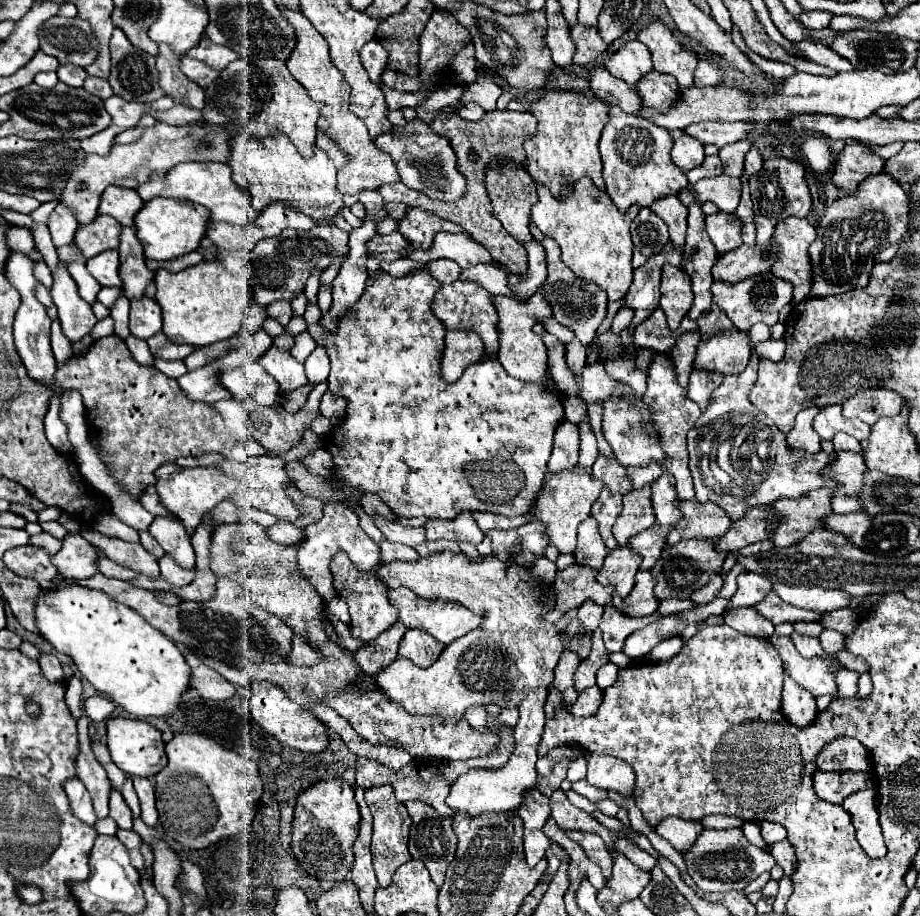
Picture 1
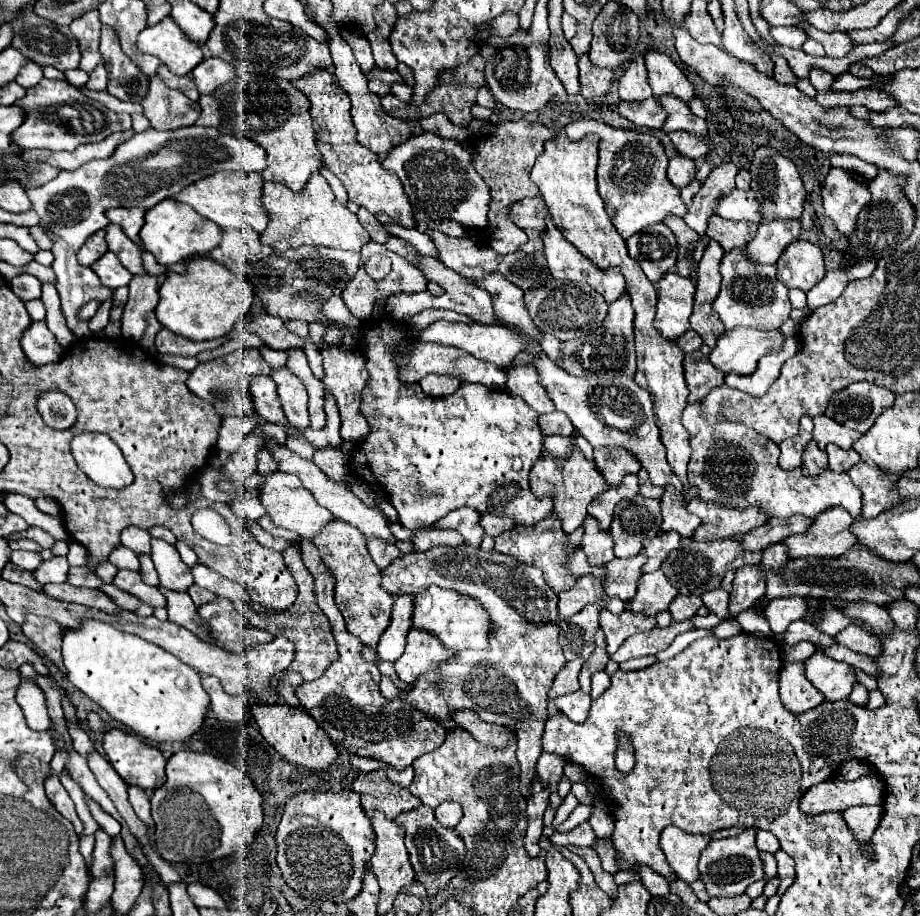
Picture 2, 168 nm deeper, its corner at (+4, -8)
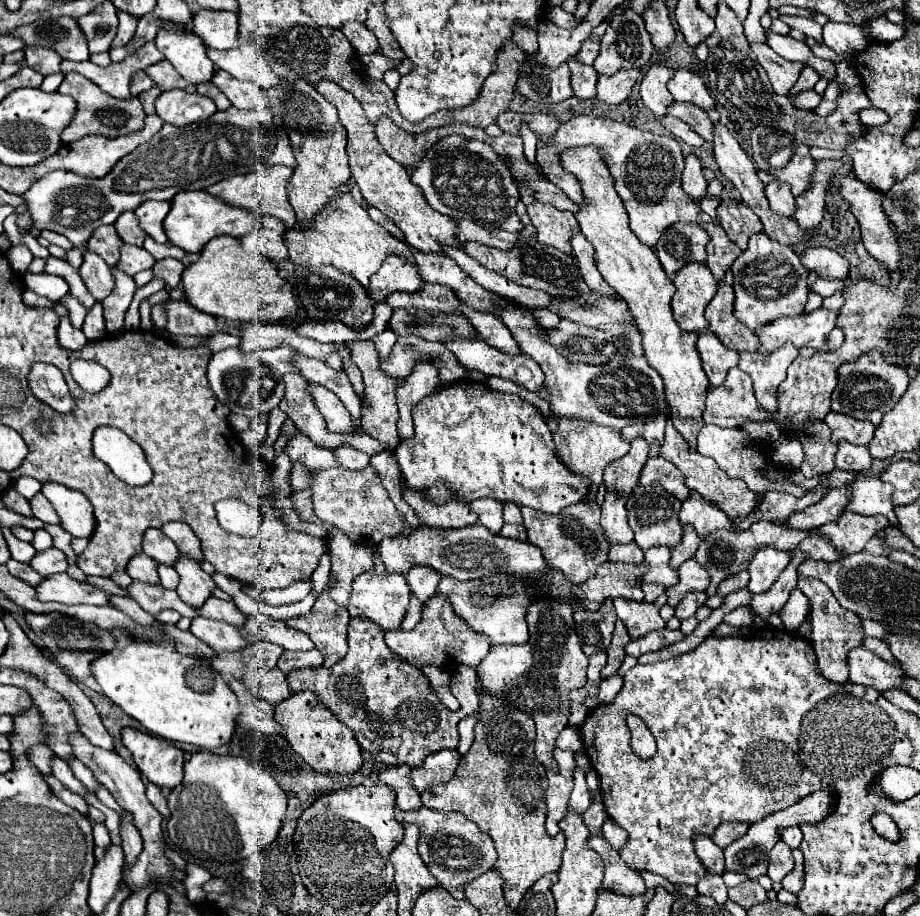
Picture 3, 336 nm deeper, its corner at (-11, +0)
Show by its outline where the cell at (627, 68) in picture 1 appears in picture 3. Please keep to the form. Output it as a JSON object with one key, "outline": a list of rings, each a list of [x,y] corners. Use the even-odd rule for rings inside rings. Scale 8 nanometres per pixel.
{"outline":[[[651,64],[649,72],[645,74],[645,78],[641,80],[641,100],[643,104],[655,114],[655,116],[663,116],[665,108],[669,104],[673,104],[673,96],[667,90],[667,82],[673,76],[673,70],[667,68],[665,64]]]}

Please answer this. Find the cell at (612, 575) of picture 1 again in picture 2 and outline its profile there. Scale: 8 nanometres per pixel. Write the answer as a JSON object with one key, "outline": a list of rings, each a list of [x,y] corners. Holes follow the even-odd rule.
{"outline":[[[638,554],[626,560],[614,558],[612,562],[606,564],[606,578],[604,578],[604,588],[608,596],[618,596],[620,600],[628,602],[636,594],[638,578],[642,576],[642,566],[646,564],[646,556]]]}

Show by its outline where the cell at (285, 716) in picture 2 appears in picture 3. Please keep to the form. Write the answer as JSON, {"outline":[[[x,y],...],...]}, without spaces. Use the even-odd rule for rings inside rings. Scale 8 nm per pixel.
{"outline":[[[295,692],[287,700],[275,706],[275,720],[283,726],[285,738],[291,748],[315,770],[315,772],[339,772],[351,774],[361,768],[361,748],[353,732],[341,724],[313,692]]]}

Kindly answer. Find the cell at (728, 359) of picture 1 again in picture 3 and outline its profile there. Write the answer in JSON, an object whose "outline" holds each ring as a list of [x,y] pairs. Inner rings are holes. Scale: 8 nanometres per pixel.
{"outline":[[[817,308],[811,314],[799,314],[795,318],[779,318],[771,324],[763,324],[755,330],[761,346],[759,352],[771,354],[775,348],[781,348],[783,344],[791,342],[795,348],[809,346],[827,352],[827,336],[835,328],[837,310],[825,310]]]}

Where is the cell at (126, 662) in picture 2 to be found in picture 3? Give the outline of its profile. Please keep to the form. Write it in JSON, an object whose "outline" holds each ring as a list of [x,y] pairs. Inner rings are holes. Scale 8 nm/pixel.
{"outline":[[[131,640],[127,648],[115,648],[111,652],[103,652],[99,658],[91,662],[91,672],[101,686],[103,694],[111,698],[119,708],[123,708],[129,716],[139,720],[147,730],[155,736],[175,742],[195,744],[205,750],[213,750],[231,740],[235,730],[235,720],[241,712],[237,696],[231,692],[227,682],[207,660],[199,660],[193,656],[183,656],[175,650],[167,650],[161,644],[153,644],[147,640]]]}

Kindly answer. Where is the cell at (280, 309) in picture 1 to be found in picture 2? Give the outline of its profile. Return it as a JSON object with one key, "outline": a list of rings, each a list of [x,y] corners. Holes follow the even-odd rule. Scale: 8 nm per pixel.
{"outline":[[[266,312],[262,314],[252,314],[246,320],[246,328],[252,332],[258,332],[258,336],[274,350],[292,350],[292,348],[300,348],[304,350],[304,340],[296,334],[290,334],[284,326],[284,322],[280,322],[276,316],[270,316]]]}

